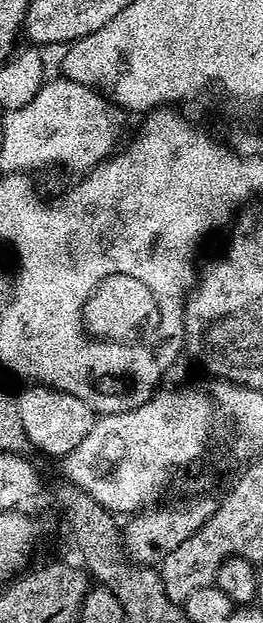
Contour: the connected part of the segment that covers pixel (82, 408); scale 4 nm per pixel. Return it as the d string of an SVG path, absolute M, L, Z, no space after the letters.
M27 384L22 387L23 391L17 394L17 412L21 416L21 425L25 427L25 436L31 441L32 447L43 454L52 454L56 460L62 459L81 440L89 428L93 428L96 420L95 411L85 404L85 400L77 400L77 396L69 396L69 392L54 390L48 386Z

